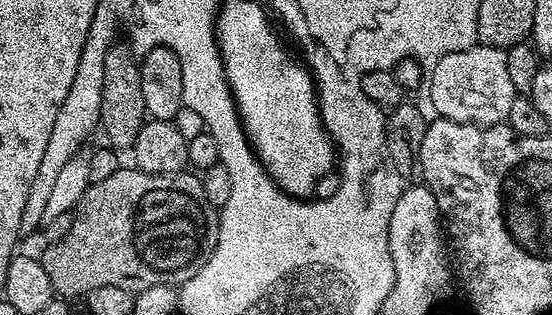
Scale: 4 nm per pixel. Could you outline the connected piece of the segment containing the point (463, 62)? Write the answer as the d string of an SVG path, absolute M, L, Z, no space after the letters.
M474 46L447 54L432 65L427 76L429 100L438 117L454 120L460 124L504 124L511 114L511 102L519 93L511 86L511 77L507 70L506 49L482 48Z

